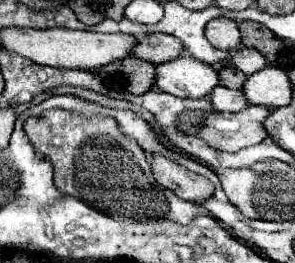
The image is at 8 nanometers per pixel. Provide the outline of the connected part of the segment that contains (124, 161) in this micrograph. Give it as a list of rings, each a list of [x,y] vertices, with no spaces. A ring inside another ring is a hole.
[[[51,109],[43,117],[29,117],[25,133],[33,149],[51,161],[55,169],[55,187],[71,197],[77,197],[105,215],[123,215],[133,219],[171,219],[189,225],[197,215],[207,215],[207,209],[197,203],[175,197],[163,189],[151,175],[151,167],[143,149],[121,135],[113,117],[81,119],[73,113]]]

